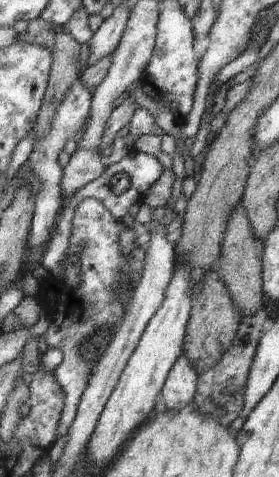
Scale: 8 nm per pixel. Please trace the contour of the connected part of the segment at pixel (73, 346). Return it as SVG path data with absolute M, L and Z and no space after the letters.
M85 198L80 201L76 212L74 212L74 218L72 218L70 246L68 246L68 256L76 255L79 258L80 286L70 288L66 282L62 282L58 278L53 277L52 274L49 274L49 278L40 283L38 293L35 296L35 300L45 313L45 318L49 325L44 334L44 340L48 348L58 348L64 355L64 360L54 370L56 379L63 387L65 393L64 407L59 421L59 438L69 432L69 427L77 416L81 397L84 390L88 387L88 382L93 372L93 366L81 353L83 343L87 339L92 339L93 335L97 334L97 331L110 331L111 328L114 329L119 324L119 321L125 314L125 304L127 304L125 302L127 298L124 296L129 291L131 292L134 284L140 280L143 266L145 265L145 251L142 247L137 246L136 250L133 250L130 254L122 252L122 248L120 248L120 232L125 227L121 221L116 222L112 218L112 214L106 210L106 206L102 202L98 202L98 200L93 198Z

